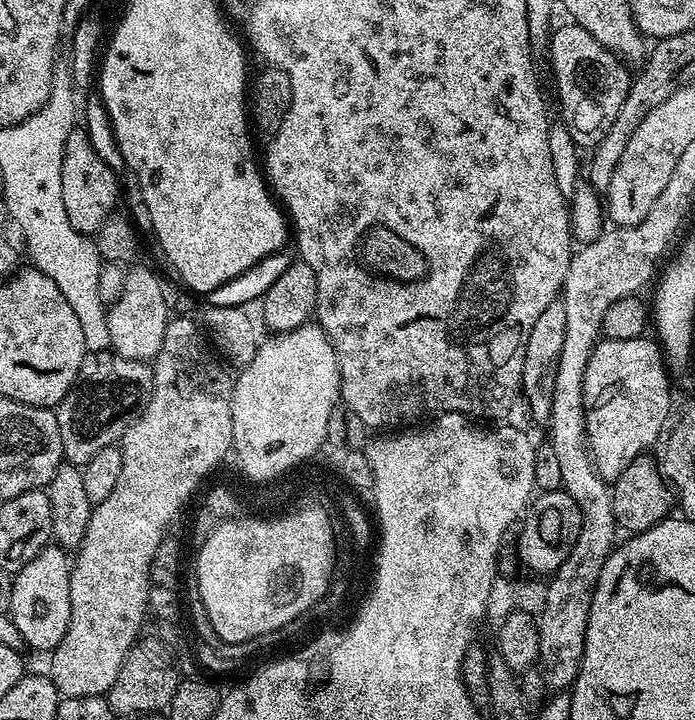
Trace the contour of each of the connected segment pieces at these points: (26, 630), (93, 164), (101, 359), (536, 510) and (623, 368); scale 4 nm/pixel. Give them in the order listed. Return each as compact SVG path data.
M59 546L44 548L33 560L15 573L10 594L10 615L25 645L44 654L62 642L70 622L70 556Z
M73 128L62 150L62 206L66 206L66 218L70 218L76 232L95 234L102 222L117 211L116 195L121 195L122 188L111 166L100 157L95 142L81 128Z
M111 350L89 352L78 370L76 381L72 383L72 389L65 394L62 402L54 409L62 434L64 460L69 464L83 466L86 462L90 462L90 458L94 458L94 454L98 454L98 450L116 444L123 437L125 427L138 419L140 411L150 402L153 390L154 374L151 363L122 358Z
M541 491L531 507L527 509L519 528L518 548L521 562L530 571L537 572L537 577L548 578L558 570L558 566L562 566L562 562L566 562L566 554L570 554L570 546L574 546L582 530L582 510L578 510L578 502L574 502L574 498L570 498L568 492Z
M647 335L625 340L604 338L596 345L584 375L584 431L592 461L603 480L617 480L630 462L649 451L660 431L662 436L669 423L672 392L664 353L655 339Z

